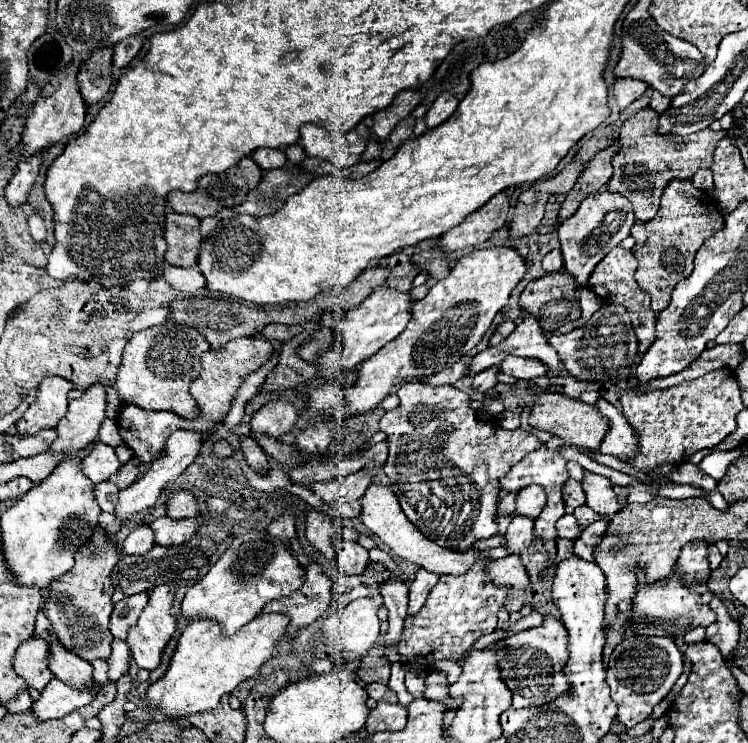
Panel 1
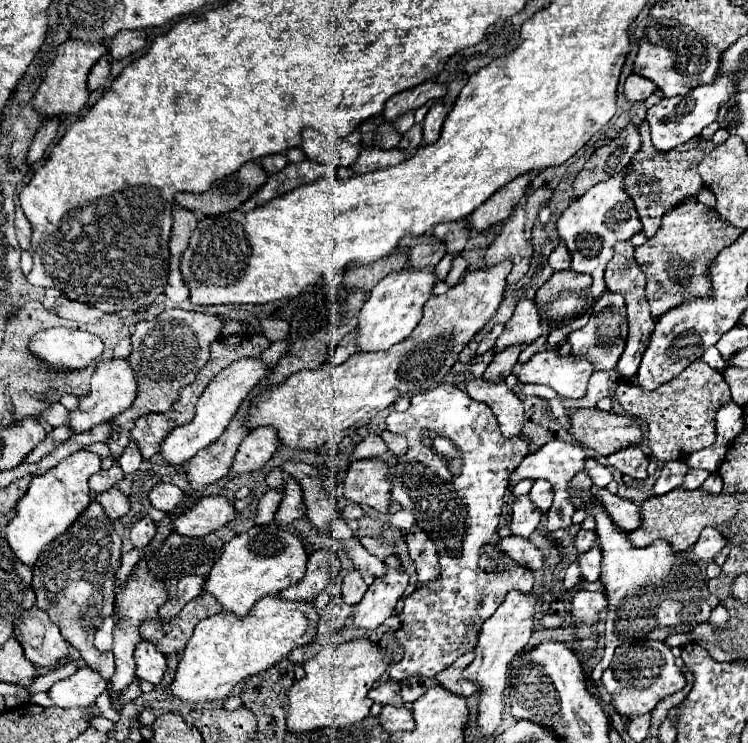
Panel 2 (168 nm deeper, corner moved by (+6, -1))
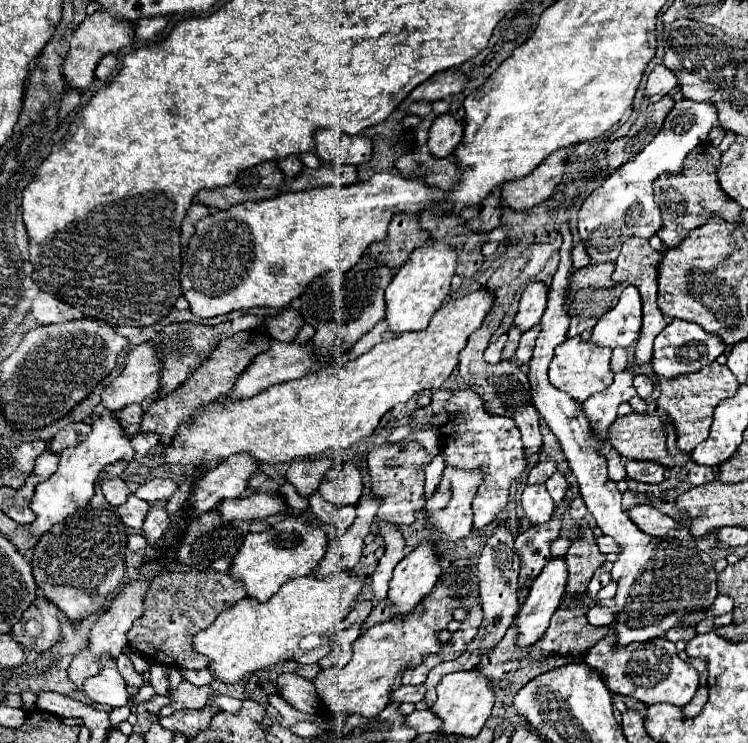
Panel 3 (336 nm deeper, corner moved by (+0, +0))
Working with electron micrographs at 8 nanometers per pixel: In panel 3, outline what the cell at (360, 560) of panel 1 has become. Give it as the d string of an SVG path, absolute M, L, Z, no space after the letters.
M360 601L360 603L354 607L354 611L340 623L340 631L352 627L354 623L364 623L364 621L368 619L370 611L372 611L372 603L370 603L370 601Z

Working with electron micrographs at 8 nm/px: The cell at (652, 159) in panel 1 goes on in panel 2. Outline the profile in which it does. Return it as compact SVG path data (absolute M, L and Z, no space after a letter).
M646 120L640 122L638 132L642 134L642 144L628 164L624 186L626 186L628 196L632 196L632 200L634 200L644 234L650 238L650 236L654 236L652 232L656 232L660 228L660 218L664 212L668 212L670 208L680 204L684 198L696 196L700 192L702 178L698 174L698 162L708 152L712 152L714 142L704 140L702 136L696 136L690 142L684 142L684 144L672 148L672 152L656 152L656 148L648 140L648 122Z

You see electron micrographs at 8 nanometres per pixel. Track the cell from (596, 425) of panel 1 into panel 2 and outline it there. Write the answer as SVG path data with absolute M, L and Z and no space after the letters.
M574 408L568 412L570 436L598 456L608 456L642 440L640 424L632 416L602 412L598 408Z

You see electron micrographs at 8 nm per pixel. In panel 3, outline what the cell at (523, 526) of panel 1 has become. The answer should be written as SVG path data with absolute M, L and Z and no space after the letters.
M526 485L522 493L522 507L532 525L542 525L552 517L554 501L546 491L546 485Z

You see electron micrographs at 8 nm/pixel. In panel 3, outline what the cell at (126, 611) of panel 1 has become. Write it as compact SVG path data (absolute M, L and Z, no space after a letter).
M110 659L102 661L102 671L96 677L86 679L84 695L94 703L104 703L110 707L124 707L130 697L126 683L116 669L116 663L112 663Z

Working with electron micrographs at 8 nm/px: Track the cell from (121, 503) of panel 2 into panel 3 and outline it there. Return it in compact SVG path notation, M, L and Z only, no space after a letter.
M130 495L130 497L128 497L128 503L124 503L122 507L118 507L118 513L120 513L120 519L122 519L124 525L140 531L148 509L150 509L150 505L148 505L146 501Z

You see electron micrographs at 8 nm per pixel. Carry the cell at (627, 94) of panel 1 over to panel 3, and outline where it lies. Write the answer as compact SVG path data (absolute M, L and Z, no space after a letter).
M656 65L656 69L648 75L648 83L646 83L646 93L648 95L668 95L674 87L678 85L676 75L666 67L666 65Z

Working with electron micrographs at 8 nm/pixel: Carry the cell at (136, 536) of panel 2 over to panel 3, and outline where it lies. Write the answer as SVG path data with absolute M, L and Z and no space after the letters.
M150 507L148 515L146 515L146 521L144 521L144 527L142 531L146 533L146 539L150 541L158 541L164 537L164 533L170 529L170 517L168 517L168 511L164 507Z

